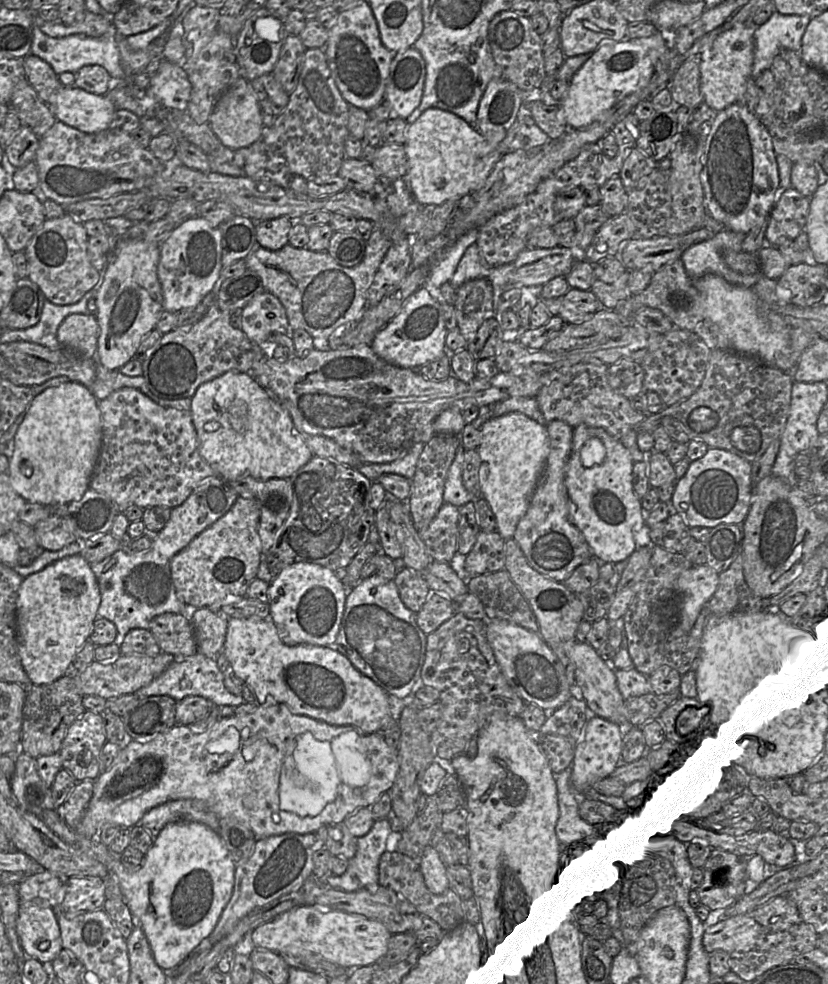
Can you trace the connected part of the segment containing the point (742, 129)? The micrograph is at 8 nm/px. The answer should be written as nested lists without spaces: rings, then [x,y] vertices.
[[[734,103],[722,111],[714,113],[713,123],[709,129],[707,137],[705,139],[704,153],[702,157],[702,171],[701,171],[701,184],[704,193],[704,209],[711,218],[723,224],[724,229],[728,229],[734,232],[741,232],[748,234],[749,231],[757,225],[762,225],[763,222],[770,217],[771,211],[777,200],[778,189],[780,187],[779,171],[776,161],[776,153],[773,148],[772,138],[768,129],[761,123],[756,115],[750,112],[742,103]]]

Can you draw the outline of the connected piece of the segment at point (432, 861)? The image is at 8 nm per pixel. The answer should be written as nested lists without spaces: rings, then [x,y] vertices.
[[[428,848],[419,860],[425,883],[431,893],[442,895],[451,888],[451,874],[440,859],[437,851]]]

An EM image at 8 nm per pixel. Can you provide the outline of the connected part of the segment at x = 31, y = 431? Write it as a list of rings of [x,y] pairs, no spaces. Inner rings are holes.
[[[68,381],[52,386],[33,398],[17,429],[10,451],[7,474],[15,492],[27,502],[47,506],[78,501],[89,488],[101,452],[102,418],[98,400],[88,388]]]

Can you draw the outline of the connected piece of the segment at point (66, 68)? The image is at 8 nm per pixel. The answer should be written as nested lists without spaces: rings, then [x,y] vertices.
[[[34,24],[31,54],[48,63],[57,75],[64,72],[72,72],[75,74],[86,65],[100,65],[107,70],[112,78],[125,78],[116,34],[106,34],[99,38],[80,34],[53,38],[43,33]]]

